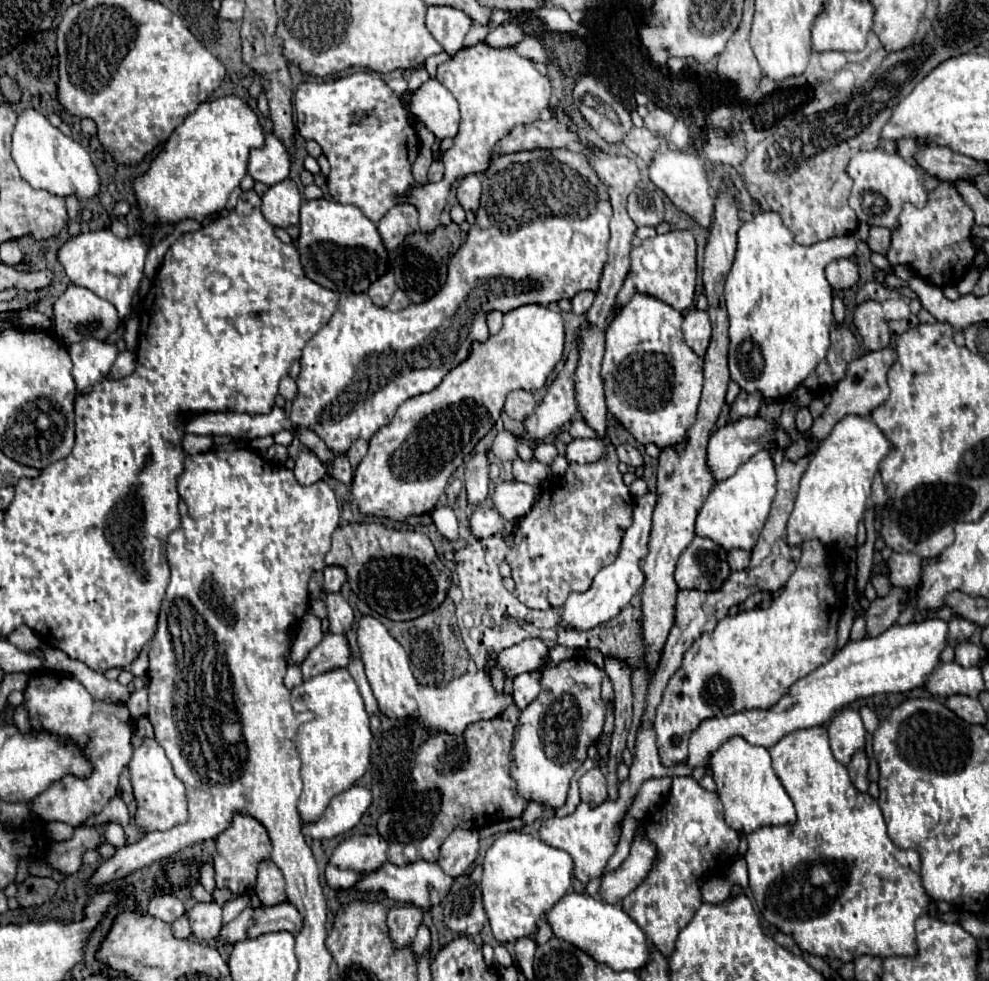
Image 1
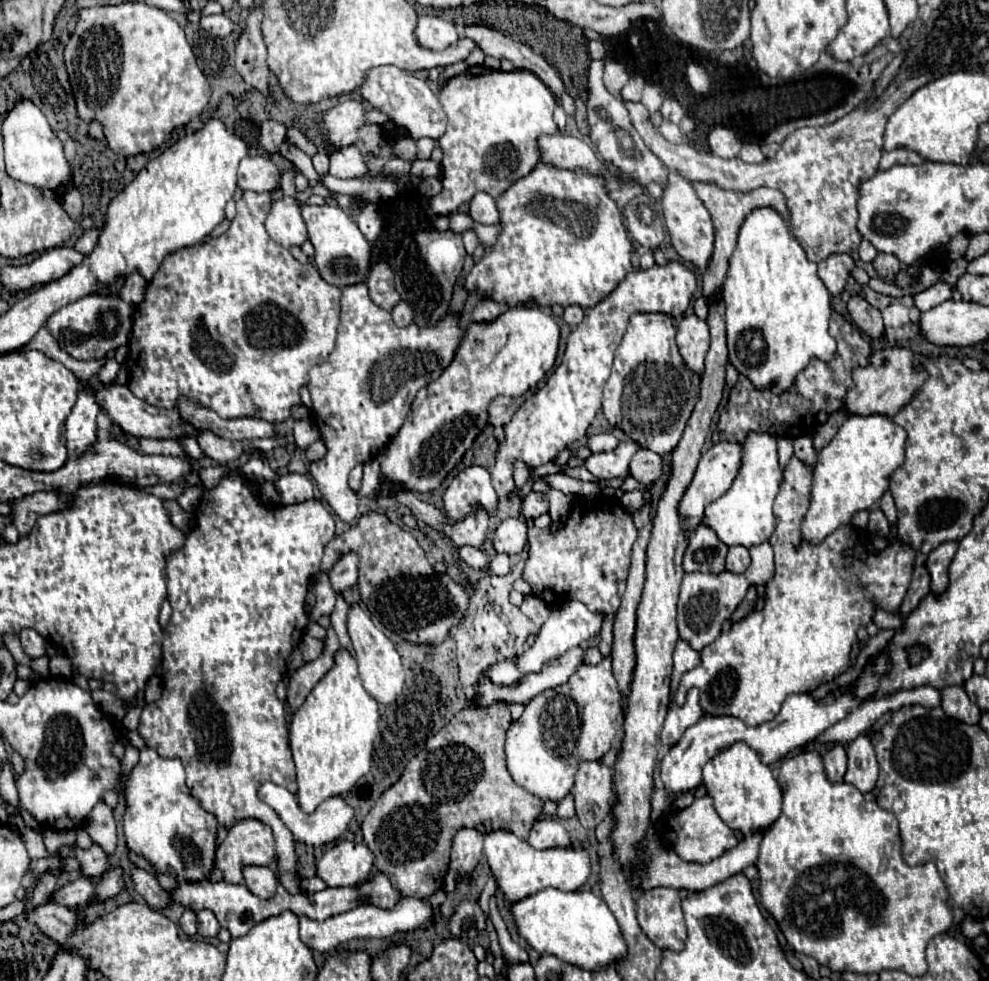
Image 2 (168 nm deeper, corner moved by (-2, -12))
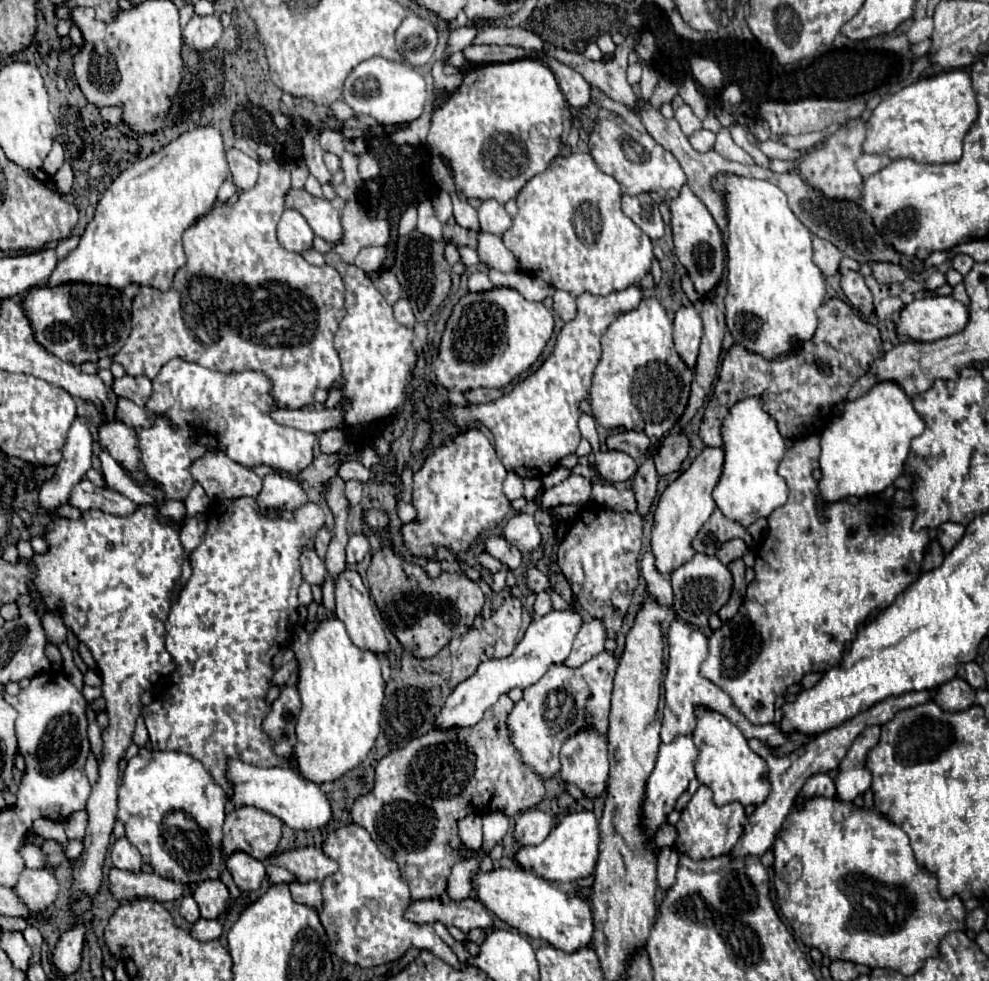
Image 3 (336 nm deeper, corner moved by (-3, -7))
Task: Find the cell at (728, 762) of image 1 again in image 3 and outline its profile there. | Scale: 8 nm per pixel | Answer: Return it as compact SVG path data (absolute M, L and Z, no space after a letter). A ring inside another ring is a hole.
M696 708L696 716L698 716L698 724L694 730L694 742L700 748L700 756L696 762L696 778L700 780L700 784L708 786L714 792L714 804L716 806L724 806L730 802L740 802L742 806L758 806L762 804L762 800L766 800L766 792L770 792L770 780L766 780L766 760L760 758L750 746L748 740L742 736L742 732L722 714L718 712L710 712L710 710L702 710Z

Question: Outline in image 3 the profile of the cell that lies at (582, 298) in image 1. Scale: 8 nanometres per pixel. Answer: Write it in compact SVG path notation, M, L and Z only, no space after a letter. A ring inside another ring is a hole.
M556 290L552 298L554 298L554 310L558 312L558 316L564 322L570 322L576 316L576 298L562 290Z

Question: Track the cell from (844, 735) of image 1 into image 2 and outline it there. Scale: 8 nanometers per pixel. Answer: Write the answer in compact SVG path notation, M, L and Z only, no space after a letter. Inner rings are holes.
M835 745L833 749L829 749L823 755L823 765L825 765L825 775L831 783L839 783L843 781L845 775L845 765L847 765L847 757L845 757L845 749L843 745Z

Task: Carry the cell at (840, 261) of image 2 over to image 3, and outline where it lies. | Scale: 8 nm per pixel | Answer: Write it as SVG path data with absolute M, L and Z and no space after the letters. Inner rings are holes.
M814 236L812 242L814 242L814 264L820 268L820 272L826 278L838 274L842 252L838 252L838 248L834 248L834 244L830 244L828 240L822 240L818 236Z

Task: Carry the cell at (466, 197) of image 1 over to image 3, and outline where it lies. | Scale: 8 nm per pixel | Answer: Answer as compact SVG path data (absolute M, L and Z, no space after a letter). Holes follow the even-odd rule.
M484 200L478 208L478 218L480 218L480 228L484 232L492 232L492 234L504 234L510 226L512 226L512 220L510 216L506 214L504 206L498 204L496 200Z

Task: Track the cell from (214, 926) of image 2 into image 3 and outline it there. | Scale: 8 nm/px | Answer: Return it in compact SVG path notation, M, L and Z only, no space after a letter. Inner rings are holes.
M204 880L194 888L192 896L200 906L200 916L206 920L216 920L224 908L228 888L220 880Z

